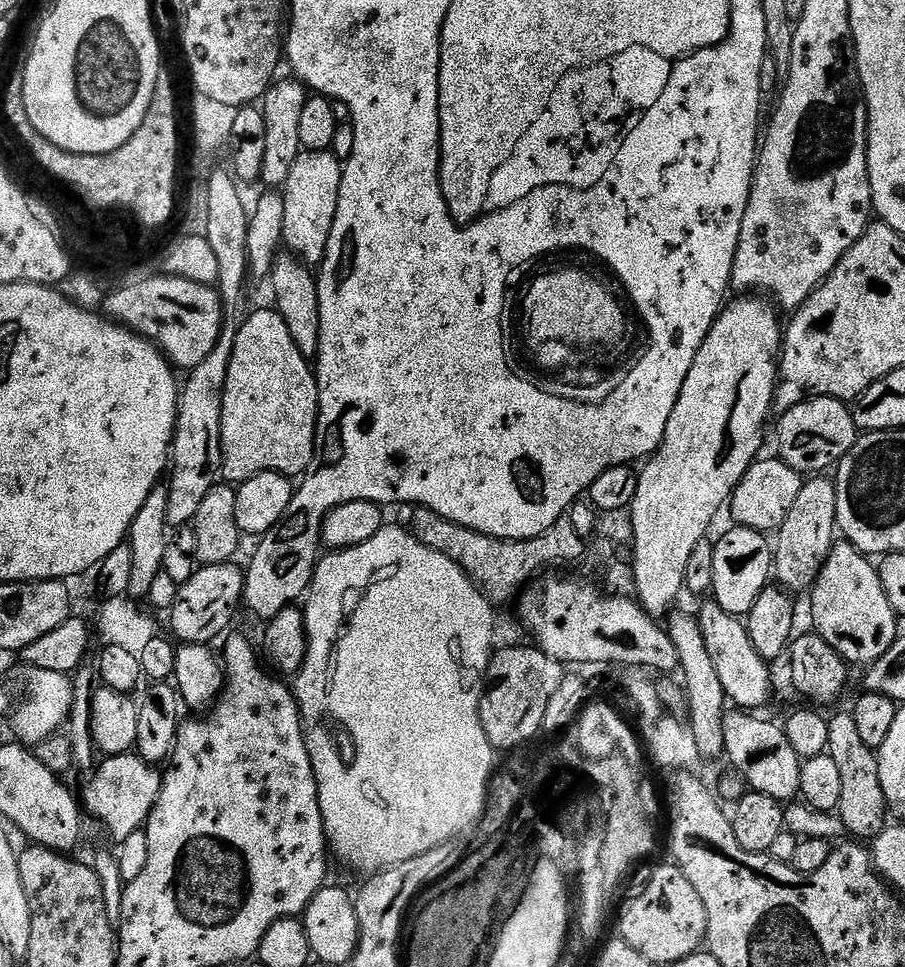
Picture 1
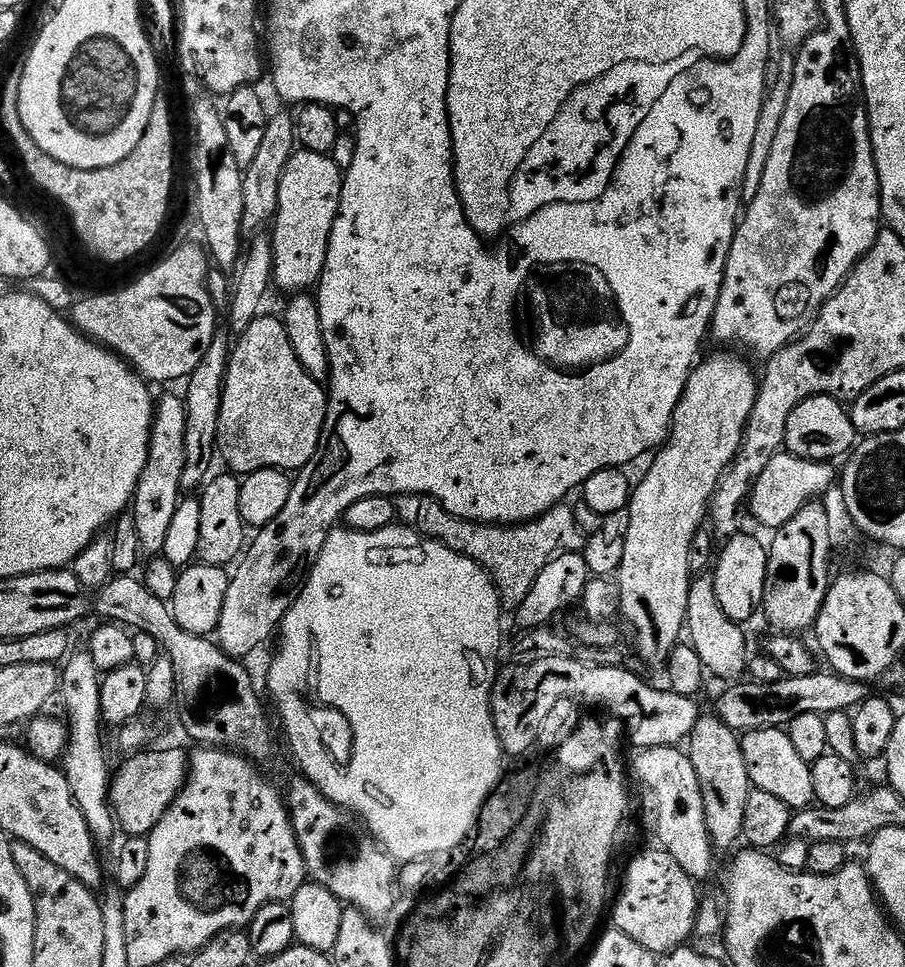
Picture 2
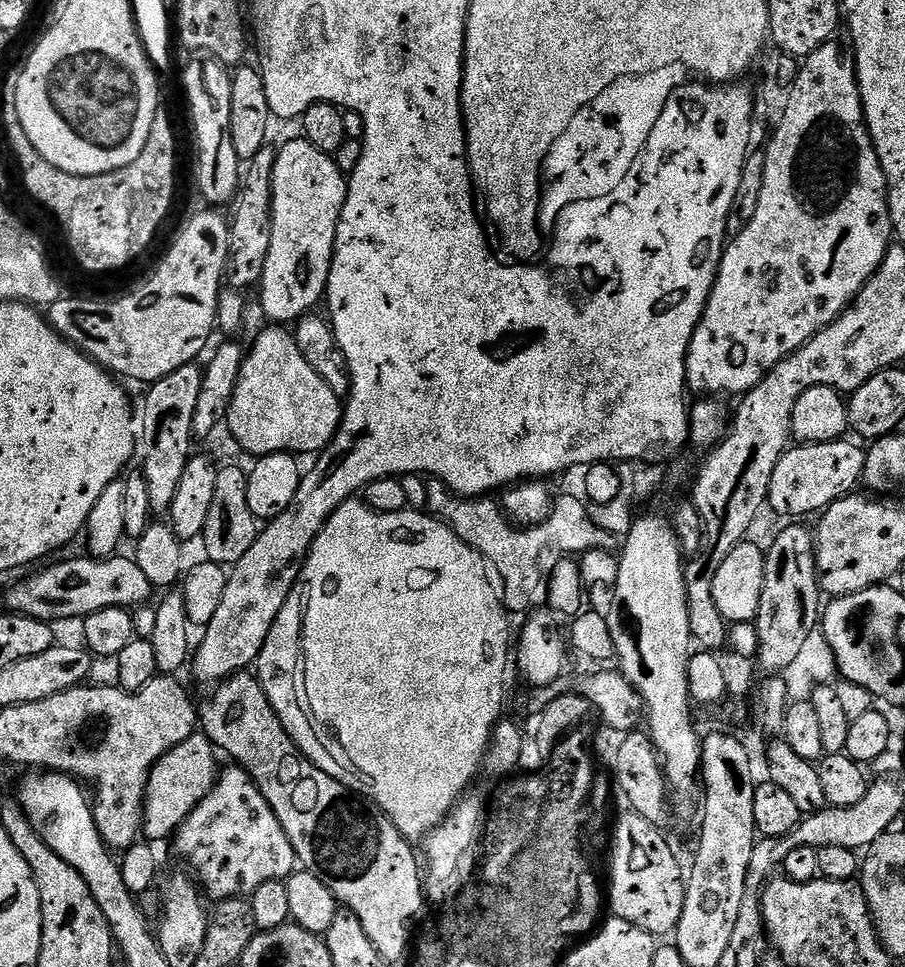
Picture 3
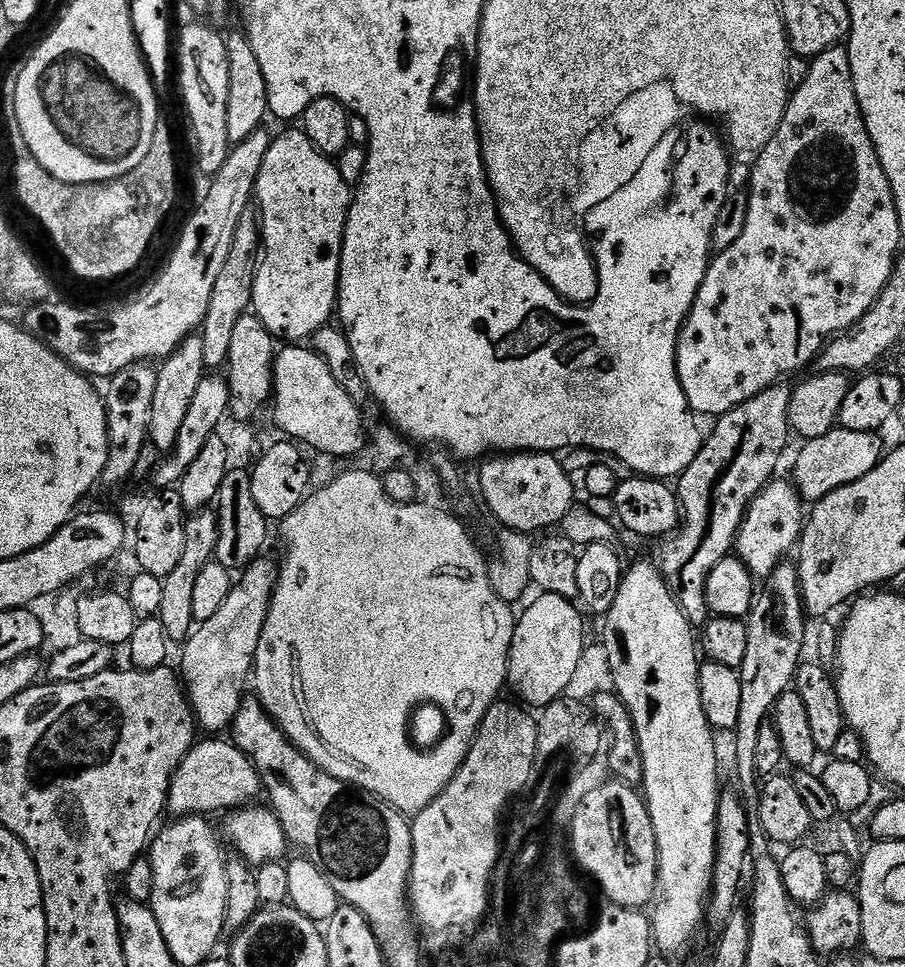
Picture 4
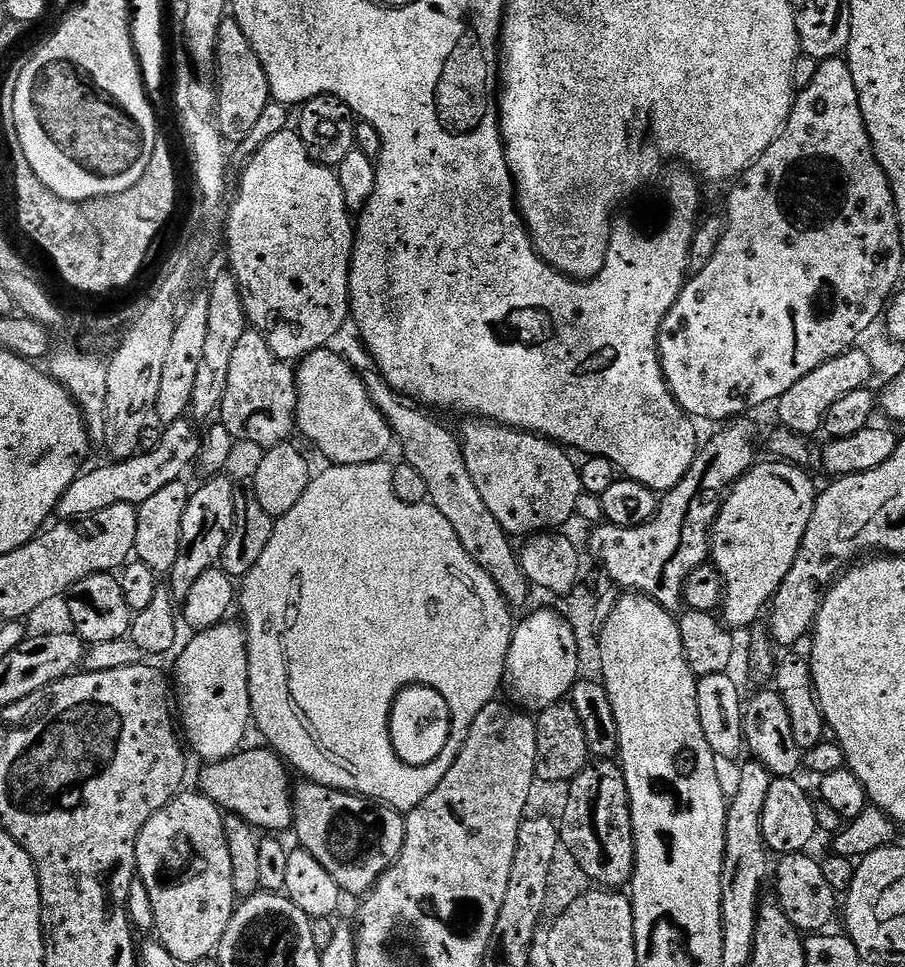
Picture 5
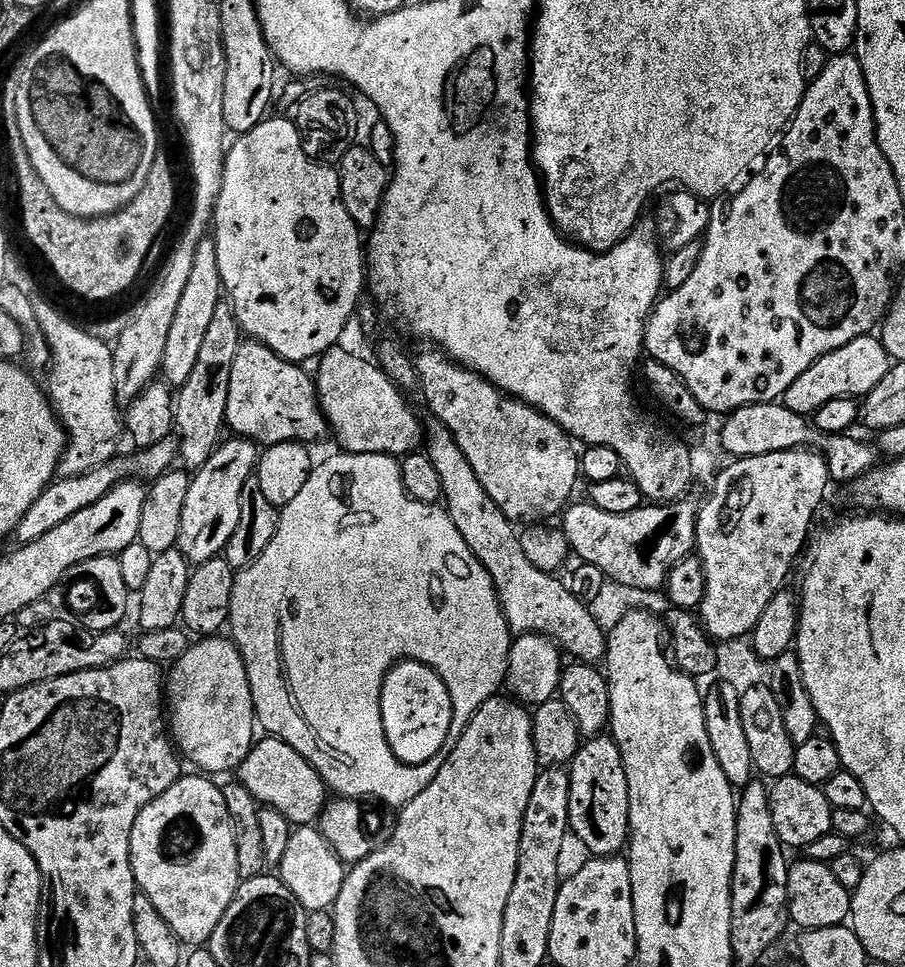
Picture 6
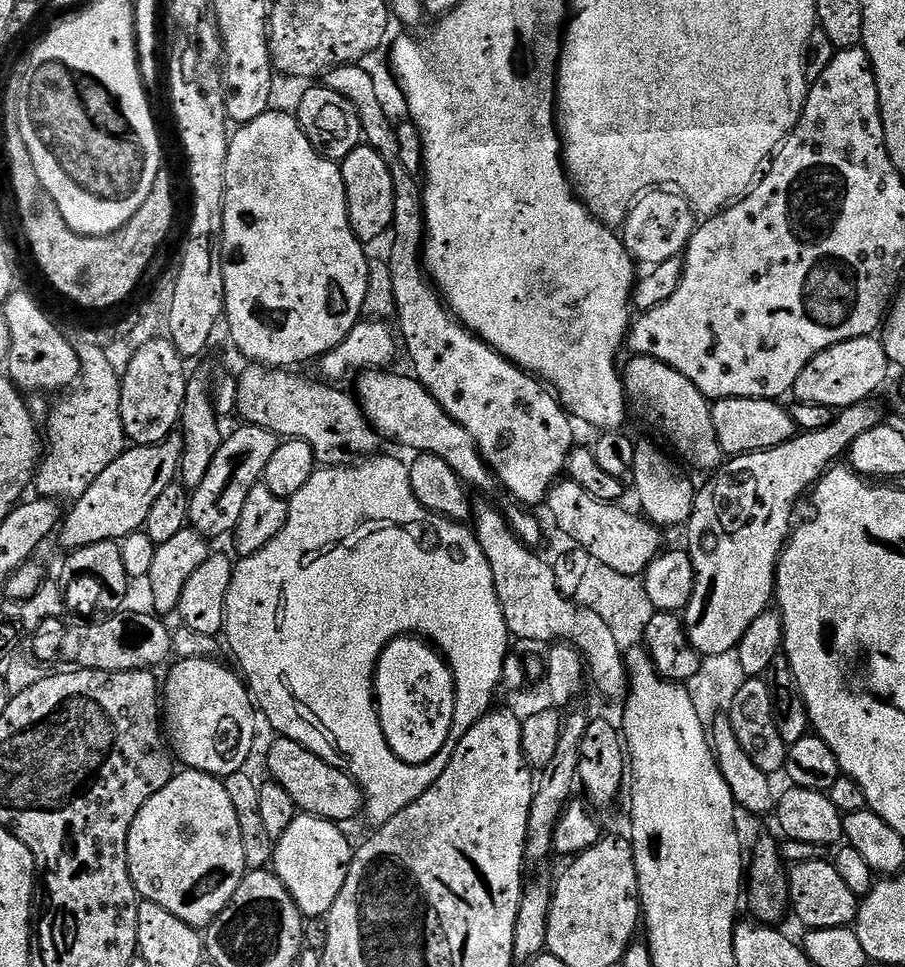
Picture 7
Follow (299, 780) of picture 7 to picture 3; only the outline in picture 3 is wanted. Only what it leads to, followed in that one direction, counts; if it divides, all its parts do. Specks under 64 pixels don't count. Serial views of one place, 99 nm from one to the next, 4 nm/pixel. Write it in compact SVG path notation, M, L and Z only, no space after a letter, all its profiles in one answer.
M203 731L192 733L186 742L174 746L150 770L146 794L144 795L144 822L142 831L143 839L148 842L157 842L175 837L176 831L186 822L186 818L210 794L216 784L218 767L216 768L217 749L212 747Z

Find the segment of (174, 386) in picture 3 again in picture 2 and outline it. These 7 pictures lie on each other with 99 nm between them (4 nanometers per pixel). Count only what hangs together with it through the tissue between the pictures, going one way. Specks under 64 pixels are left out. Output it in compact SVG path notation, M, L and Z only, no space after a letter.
M183 395L164 396L155 401L152 417L152 433L148 447L146 470L138 478L136 494L132 498L130 512L138 526L141 553L156 558L163 553L170 522L178 511L182 499L182 474L186 470L186 402Z

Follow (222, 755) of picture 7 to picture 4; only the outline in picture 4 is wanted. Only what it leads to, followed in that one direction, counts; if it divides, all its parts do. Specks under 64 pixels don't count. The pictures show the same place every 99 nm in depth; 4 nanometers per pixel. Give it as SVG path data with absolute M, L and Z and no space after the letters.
M257 558L239 573L230 590L230 598L205 624L199 625L183 645L184 657L180 660L184 691L192 705L192 715L205 733L220 734L231 729L240 704L246 699L244 679L251 677L256 663L258 638L270 610L276 589L277 561Z

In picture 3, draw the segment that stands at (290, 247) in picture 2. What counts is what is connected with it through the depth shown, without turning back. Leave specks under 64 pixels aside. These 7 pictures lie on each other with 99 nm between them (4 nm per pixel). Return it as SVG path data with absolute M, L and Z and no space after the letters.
M303 138L288 140L279 145L272 175L272 233L270 234L270 254L266 254L266 266L258 285L260 304L269 316L269 321L280 326L288 326L309 315L316 303L325 299L330 278L332 255L336 249L338 222L342 206L346 202L348 182L345 173L336 165L329 153L318 150Z

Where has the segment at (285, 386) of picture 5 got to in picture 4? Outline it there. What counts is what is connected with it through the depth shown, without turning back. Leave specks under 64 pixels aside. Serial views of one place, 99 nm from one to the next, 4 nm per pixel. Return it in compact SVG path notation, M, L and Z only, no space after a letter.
M254 314L238 318L230 341L226 379L230 386L230 415L252 422L260 411L269 407L272 398L272 365L276 363L277 345L263 322Z

